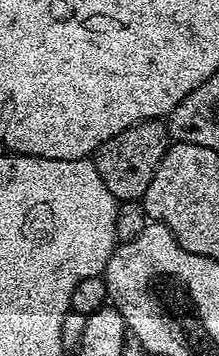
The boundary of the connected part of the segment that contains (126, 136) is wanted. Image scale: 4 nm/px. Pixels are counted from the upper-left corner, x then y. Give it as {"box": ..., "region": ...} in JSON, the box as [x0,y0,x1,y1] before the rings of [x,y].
{"box":[93,118,168,202],"region":[[[150,118],[102,142],[93,155],[93,161],[101,180],[105,180],[105,188],[113,192],[116,200],[134,202],[142,199],[145,188],[149,188],[149,180],[153,180],[153,172],[157,172],[157,164],[161,164],[168,145],[166,121]]]}

